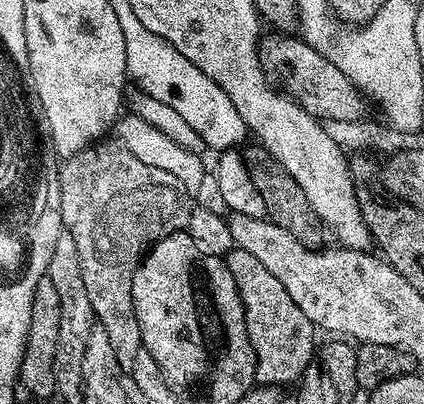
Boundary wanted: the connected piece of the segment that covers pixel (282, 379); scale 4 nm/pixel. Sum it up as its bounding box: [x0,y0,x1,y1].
[225,247,315,386]

